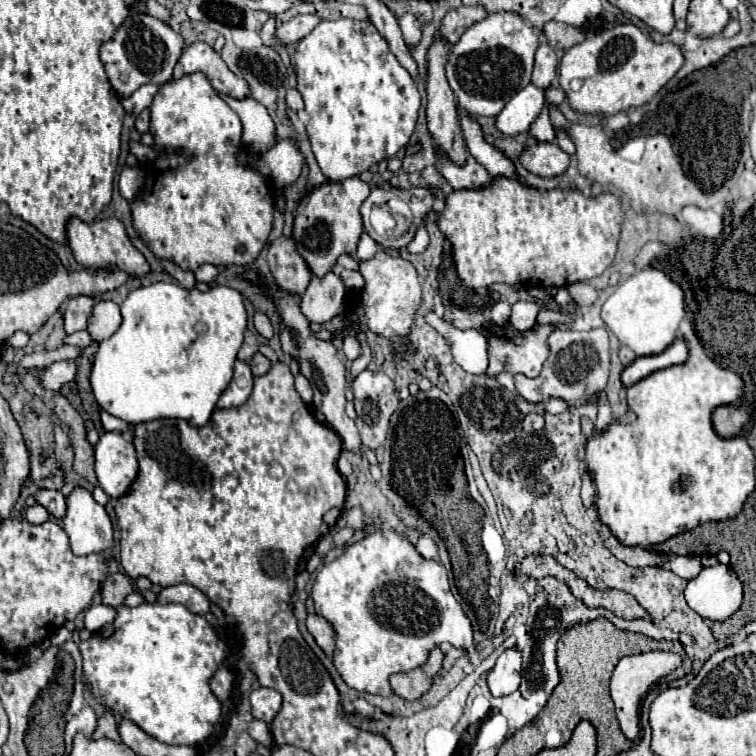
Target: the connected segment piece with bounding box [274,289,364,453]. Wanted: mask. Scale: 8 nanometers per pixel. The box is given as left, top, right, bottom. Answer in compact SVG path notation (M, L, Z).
M280 289L276 291L274 297L276 297L276 305L278 305L278 311L280 311L282 323L284 323L284 331L280 333L282 349L300 361L300 371L310 381L310 385L314 389L314 407L320 413L324 413L326 421L340 435L342 447L346 451L360 453L364 447L362 447L358 429L356 429L354 421L344 413L344 407L346 407L346 397L344 397L346 369L344 369L344 363L340 361L340 357L336 355L336 347L330 341L320 341L320 339L314 337L314 333L308 327L308 319L300 311L300 297L288 295L288 293L280 291Z

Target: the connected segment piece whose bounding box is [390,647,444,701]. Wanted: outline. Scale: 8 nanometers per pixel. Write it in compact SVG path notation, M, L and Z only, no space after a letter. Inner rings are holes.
M434 647L428 655L428 661L422 665L422 667L416 667L414 671L402 671L402 673L394 673L390 677L390 685L392 685L392 691L404 699L418 699L420 695L424 695L434 677L438 675L440 667L442 667L442 651L438 647Z

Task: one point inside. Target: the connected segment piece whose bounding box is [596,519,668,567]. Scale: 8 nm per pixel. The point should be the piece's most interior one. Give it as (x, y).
(634, 556)

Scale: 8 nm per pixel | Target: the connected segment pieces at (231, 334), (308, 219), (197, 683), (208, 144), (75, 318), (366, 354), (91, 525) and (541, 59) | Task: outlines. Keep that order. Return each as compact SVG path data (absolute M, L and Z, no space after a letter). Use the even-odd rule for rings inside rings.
M154 283L154 285L148 285L148 287L138 287L134 291L128 293L126 301L122 303L120 307L122 311L122 323L118 327L118 331L110 337L110 339L104 339L100 341L100 347L98 347L98 353L96 353L96 359L94 359L94 365L92 365L92 377L90 377L90 383L92 383L92 389L94 389L94 397L98 401L98 405L110 413L112 417L118 417L130 425L138 425L138 423L146 423L146 421L154 421L154 419L184 419L186 423L190 423L192 427L202 427L210 421L210 415L212 411L216 409L216 401L218 397L222 395L222 391L228 387L230 379L232 379L232 373L234 373L234 361L236 361L236 353L244 341L244 331L246 331L246 325L248 325L248 313L246 313L246 307L244 307L244 297L242 293L238 293L236 289L232 287L222 287L222 285L216 285L214 289L206 291L206 293L200 293L198 289L182 289L178 283ZM196 321L204 321L208 325L208 333L204 335L196 335L194 331L194 325Z
M348 177L340 183L328 181L322 187L310 191L306 201L298 207L292 225L292 237L296 243L296 251L302 255L312 275L324 277L328 271L336 267L336 261L342 253L346 255L356 253L358 239L364 231L360 205L366 199L366 195L370 195L370 191L372 187L360 177Z
M142 603L138 607L122 605L116 609L112 625L92 633L92 637L82 641L78 647L82 655L84 683L100 705L112 709L122 719L136 723L150 737L166 745L196 747L212 735L214 723L220 719L222 705L210 691L210 677L226 659L228 643L202 615L194 615L178 603Z
M190 73L184 75L182 79L176 79L174 83L166 83L162 85L162 89L158 91L158 95L154 97L152 105L150 105L150 133L154 135L154 149L158 151L156 159L154 159L154 169L156 175L146 177L142 191L130 201L132 207L132 225L138 231L140 239L144 241L144 245L154 253L154 257L158 259L166 259L174 265L178 265L184 271L194 271L204 263L212 263L216 267L226 267L226 265L252 265L256 261L256 257L260 255L262 247L266 245L266 239L270 235L272 229L272 215L274 215L274 189L268 177L264 177L258 169L254 169L252 165L242 165L238 163L238 153L242 149L242 123L238 119L238 115L228 107L228 103L218 95L218 91L212 87L210 79L204 73Z
M74 297L68 303L66 315L64 315L64 325L66 325L66 333L76 333L88 327L88 319L90 319L90 311L94 307L94 299L92 297Z
M360 333L358 339L360 339L360 343L362 343L362 357L352 363L352 371L350 371L352 377L356 377L358 373L362 373L362 371L368 367L368 363L370 363L370 347L368 347L368 343L366 343L366 335Z
M78 487L66 501L68 513L64 517L64 531L70 537L72 553L86 557L110 551L114 543L112 521L106 509L94 501L92 493Z
M542 43L536 51L536 63L534 63L534 73L532 73L532 83L538 89L548 89L552 79L556 77L556 67L558 67L558 57L554 49L548 43Z

